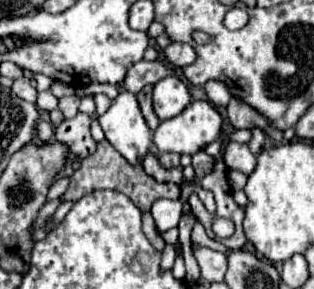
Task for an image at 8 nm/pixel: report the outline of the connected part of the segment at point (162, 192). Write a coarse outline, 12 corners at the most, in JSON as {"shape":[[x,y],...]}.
{"shape":[[104,140],[72,174],[62,200],[112,188],[142,212],[180,196]]}

